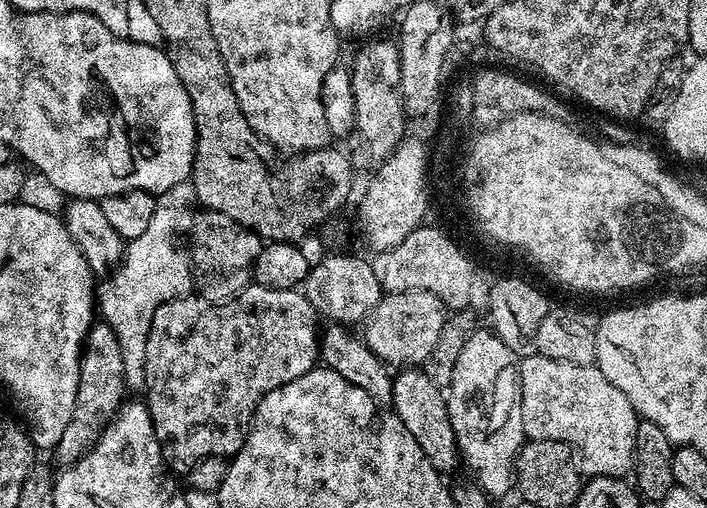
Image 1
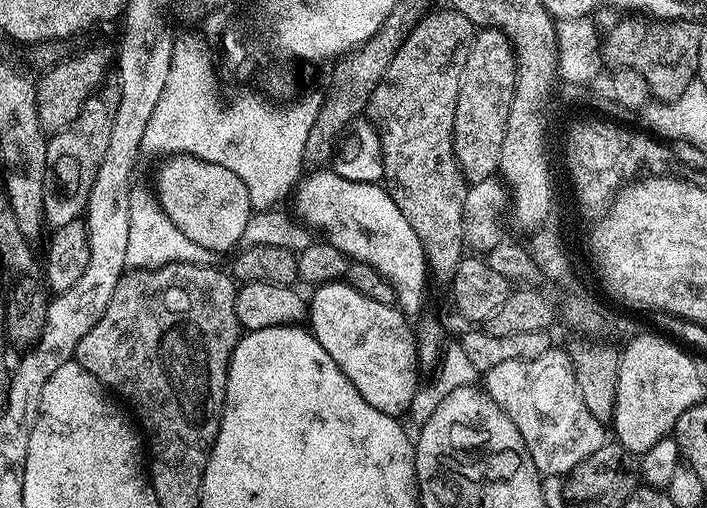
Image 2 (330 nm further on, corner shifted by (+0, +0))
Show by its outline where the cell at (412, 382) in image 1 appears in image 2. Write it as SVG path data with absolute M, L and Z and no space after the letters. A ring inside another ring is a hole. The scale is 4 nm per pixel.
M347 282L321 284L313 292L316 293L310 296L307 305L307 321L322 350L326 350L330 358L334 358L338 370L342 370L342 374L346 374L346 378L354 382L354 390L358 390L358 394L362 394L362 398L366 398L366 402L370 402L374 410L382 410L382 414L387 416L403 417L403 412L405 415L411 409L416 389L422 384L422 372L416 354L416 334L409 317L391 304L374 302L371 298L358 294L358 290L354 290Z

